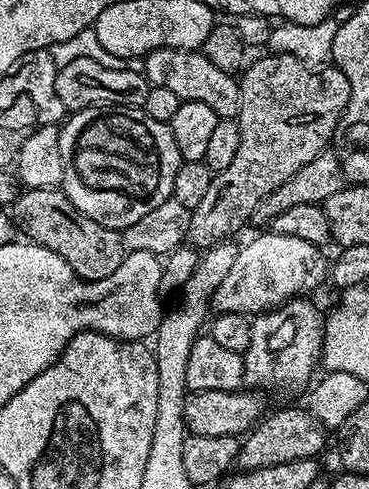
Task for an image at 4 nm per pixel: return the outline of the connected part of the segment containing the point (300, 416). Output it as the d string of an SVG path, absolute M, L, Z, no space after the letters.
M302 406L299 407L283 407L280 411L273 412L272 415L270 412L266 418L256 423L240 442L235 467L241 471L252 471L262 467L272 467L322 456L328 432L323 424L313 418L310 411Z

